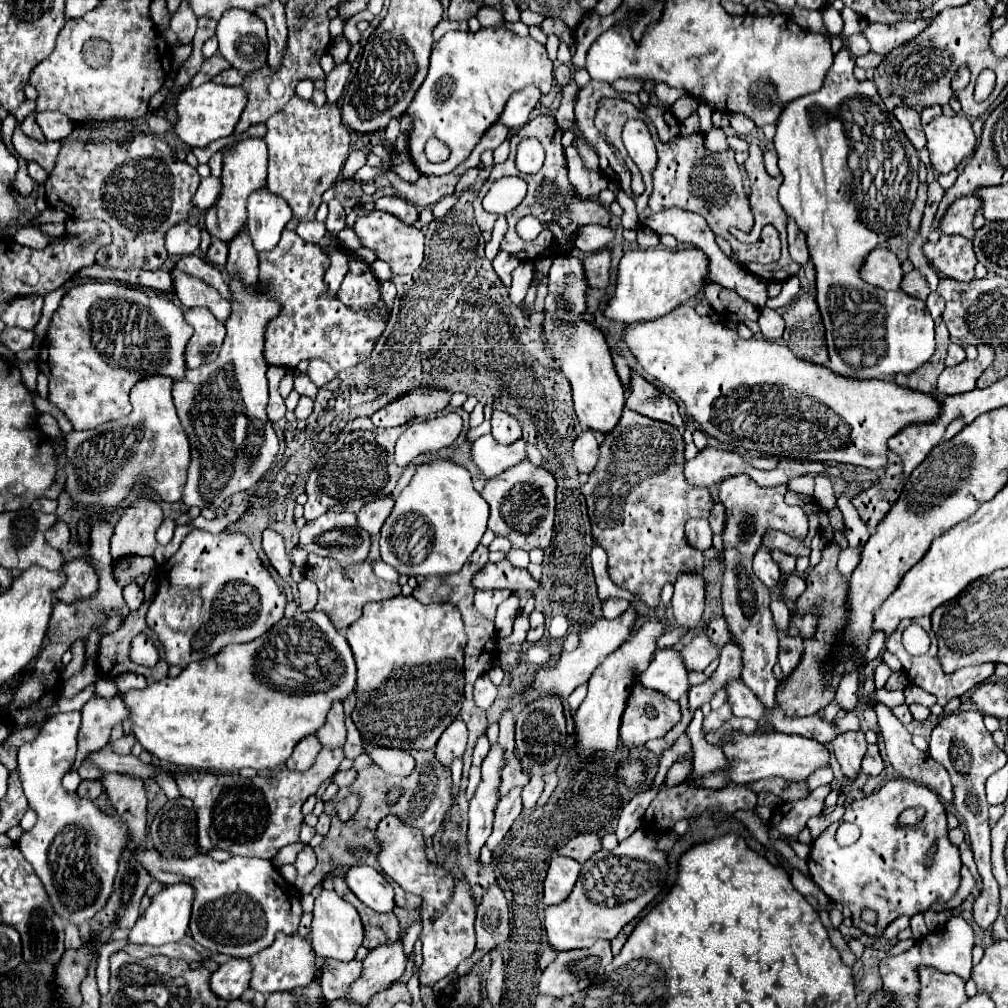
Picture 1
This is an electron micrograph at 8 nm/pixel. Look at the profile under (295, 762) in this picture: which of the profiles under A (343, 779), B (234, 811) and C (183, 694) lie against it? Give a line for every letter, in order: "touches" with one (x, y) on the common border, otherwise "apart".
A: apart
B: touches (306, 768)
C: touches (296, 744)

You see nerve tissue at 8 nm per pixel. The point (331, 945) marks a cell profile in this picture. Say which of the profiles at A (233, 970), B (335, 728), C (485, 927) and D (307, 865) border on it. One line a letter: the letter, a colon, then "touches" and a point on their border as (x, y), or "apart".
A: apart
B: apart
C: apart
D: apart

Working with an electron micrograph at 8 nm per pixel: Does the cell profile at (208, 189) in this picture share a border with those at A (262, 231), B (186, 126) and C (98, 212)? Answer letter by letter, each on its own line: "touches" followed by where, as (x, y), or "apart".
A: apart
B: apart
C: touches (195, 192)

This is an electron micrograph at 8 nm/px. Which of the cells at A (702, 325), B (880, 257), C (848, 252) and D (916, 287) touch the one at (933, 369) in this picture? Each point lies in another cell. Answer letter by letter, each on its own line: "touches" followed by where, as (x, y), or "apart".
A: touches (909, 388)
B: apart
C: touches (914, 369)
D: apart

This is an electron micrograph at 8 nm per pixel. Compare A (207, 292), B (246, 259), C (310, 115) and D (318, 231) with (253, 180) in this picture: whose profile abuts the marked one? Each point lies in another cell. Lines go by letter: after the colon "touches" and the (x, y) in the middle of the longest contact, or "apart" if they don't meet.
A: apart
B: touches (236, 234)
C: touches (267, 161)
D: apart

